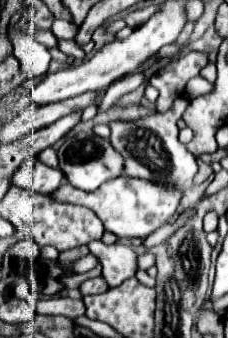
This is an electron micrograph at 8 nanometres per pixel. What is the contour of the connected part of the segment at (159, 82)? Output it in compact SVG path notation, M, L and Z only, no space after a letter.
M190 51L179 60L171 60L161 72L153 74L149 84L159 90L159 98L155 102L157 112L167 112L173 106L173 100L185 94L187 82L195 78L207 62L205 52Z

